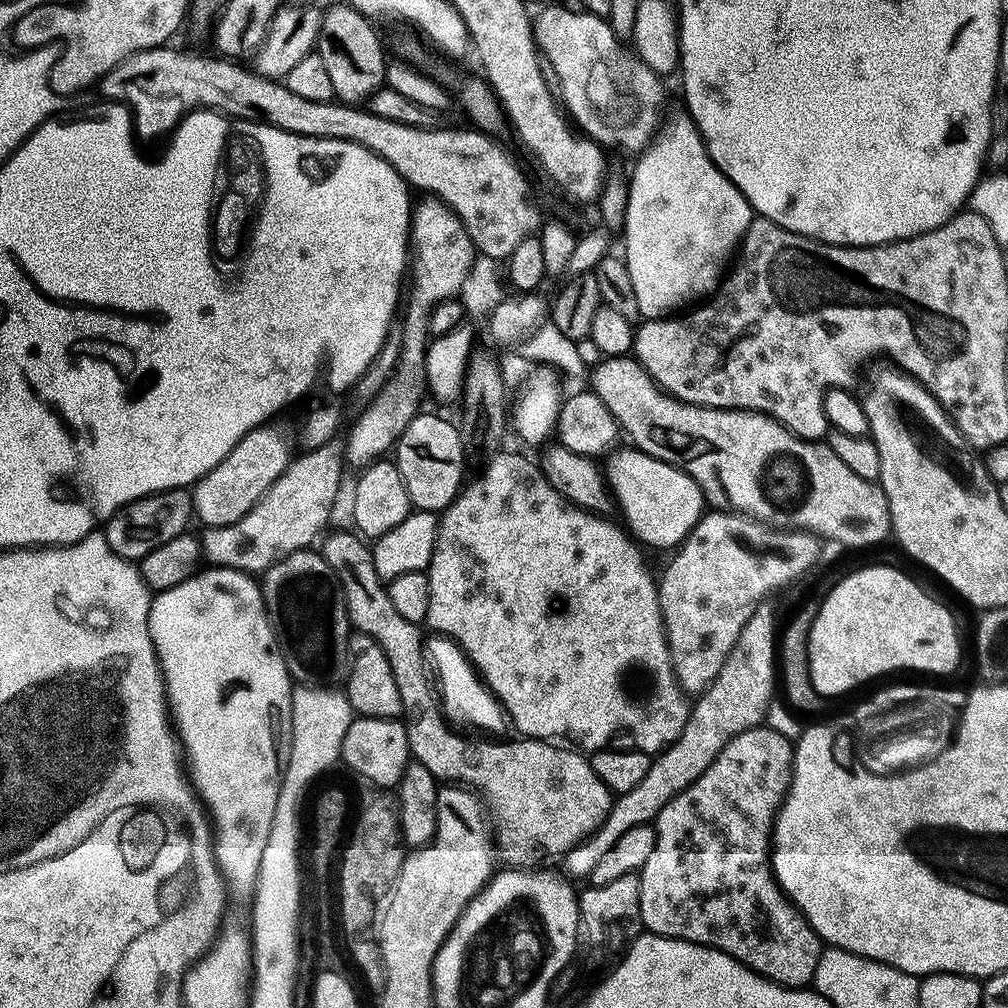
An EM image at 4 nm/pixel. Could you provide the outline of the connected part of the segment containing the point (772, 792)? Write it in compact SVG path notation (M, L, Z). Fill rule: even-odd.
M767 726L735 736L693 784L662 806L654 821L654 851L638 875L642 922L651 935L717 948L775 984L802 988L812 984L822 941L808 919L780 891L770 863L772 827L792 785L793 755L793 741Z

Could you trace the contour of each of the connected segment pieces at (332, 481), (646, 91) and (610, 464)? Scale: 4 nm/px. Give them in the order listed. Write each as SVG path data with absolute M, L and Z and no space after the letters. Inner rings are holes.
M336 440L318 449L301 451L288 468L258 498L258 502L238 522L217 528L205 527L199 537L203 559L217 568L236 568L240 572L262 574L274 562L303 548L312 548L321 539L338 492L344 467L343 445Z
M544 8L540 13L535 13L531 21L537 49L552 67L551 75L560 83L559 99L575 127L587 139L596 141L608 150L621 148L624 152L639 154L648 147L654 133L662 124L660 107L664 104L664 88L660 85L661 77L654 70L650 70L650 66L646 66L646 62L642 62L635 51L628 49L627 52L620 45L623 44L621 37L614 34L612 25L605 17L573 8Z
M634 446L628 448L615 449L607 457L607 464L605 461L605 481L611 495L630 528L629 533L641 545L675 549L705 513L706 501L701 487L680 468L646 455Z

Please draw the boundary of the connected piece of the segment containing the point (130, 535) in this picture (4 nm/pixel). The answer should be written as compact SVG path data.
M171 488L165 492L155 492L149 496L130 502L125 508L119 508L103 525L102 535L123 560L138 562L150 550L158 550L166 542L185 535L189 531L188 523L193 523L192 494L188 488Z

